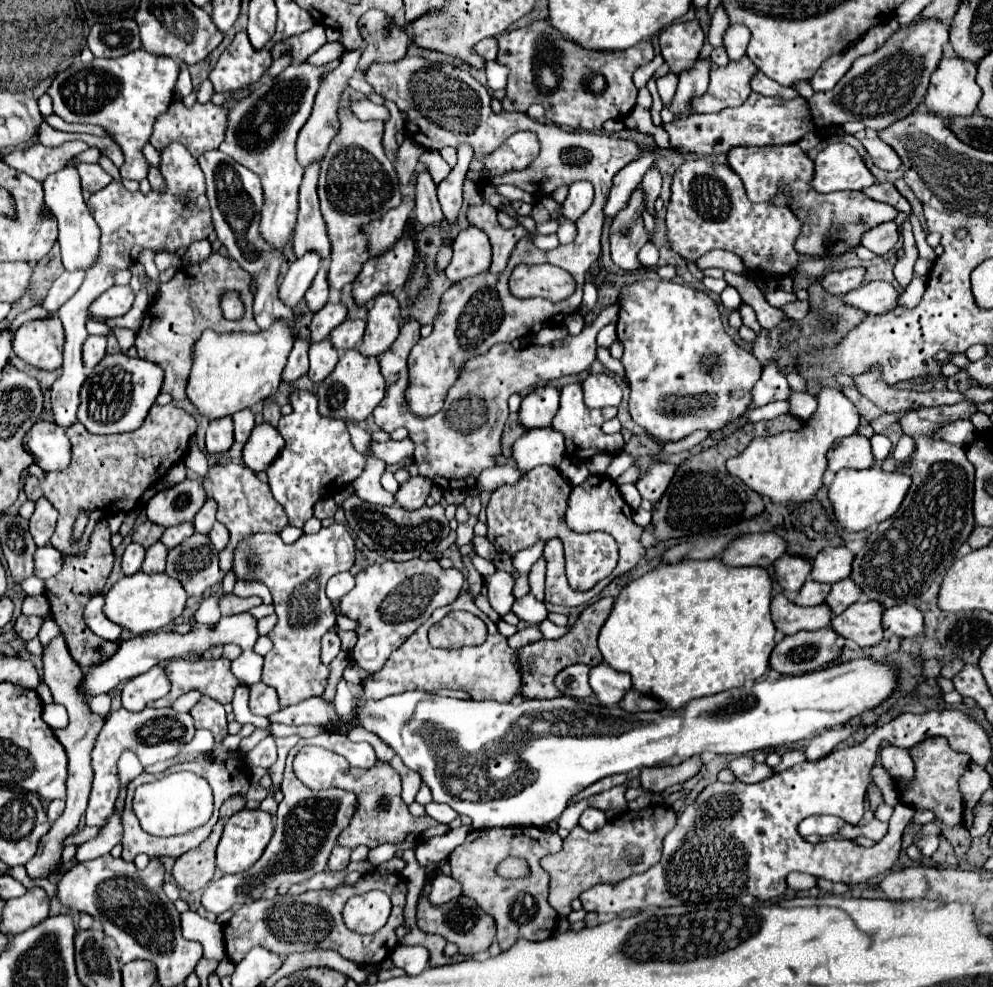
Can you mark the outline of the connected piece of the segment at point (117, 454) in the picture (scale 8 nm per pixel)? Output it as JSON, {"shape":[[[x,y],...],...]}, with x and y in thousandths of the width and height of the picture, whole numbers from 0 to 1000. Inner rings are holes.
{"shape":[[[154,409],[150,415],[146,428],[142,434],[118,440],[118,442],[98,442],[92,440],[82,428],[74,428],[67,434],[67,442],[72,446],[72,468],[61,478],[45,478],[45,482],[39,486],[35,482],[27,482],[23,490],[23,498],[29,507],[37,507],[39,503],[45,503],[59,519],[57,535],[51,545],[51,553],[57,555],[63,563],[82,563],[90,552],[94,533],[110,525],[118,519],[132,519],[138,509],[142,507],[144,498],[150,496],[158,486],[162,486],[172,472],[182,468],[190,454],[190,444],[196,440],[198,428],[192,419],[178,413],[176,409],[160,411]],[[82,517],[102,519],[106,523],[92,523],[90,531],[82,543],[82,547],[72,553],[72,535]]]}

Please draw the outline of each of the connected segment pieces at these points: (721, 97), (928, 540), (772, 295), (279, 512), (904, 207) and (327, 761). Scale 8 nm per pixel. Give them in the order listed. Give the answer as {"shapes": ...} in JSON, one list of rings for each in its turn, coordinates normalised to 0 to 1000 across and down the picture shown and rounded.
{"shapes":[[[[750,57],[744,63],[734,63],[730,69],[716,73],[716,83],[708,99],[696,103],[696,116],[716,116],[734,107],[744,107],[756,95],[754,81],[762,73],[762,67]]],[[[966,407],[960,411],[925,413],[913,417],[905,428],[909,438],[919,442],[923,448],[917,470],[913,470],[911,474],[903,474],[907,478],[913,478],[919,484],[919,490],[903,521],[893,525],[893,529],[887,529],[883,537],[875,541],[871,555],[859,567],[857,580],[857,586],[863,590],[863,594],[867,594],[869,602],[875,608],[887,610],[889,616],[919,610],[930,600],[934,600],[942,586],[958,575],[968,551],[976,545],[982,533],[982,474],[974,466],[972,454],[936,444],[936,438],[946,430],[976,424],[980,417],[984,417],[982,409]]],[[[783,292],[778,294],[771,294],[768,297],[769,302],[773,307],[781,312],[785,312],[795,306],[800,306],[803,301],[800,296],[790,296]]],[[[215,470],[210,472],[208,484],[212,486],[212,501],[217,509],[221,511],[219,527],[229,533],[233,547],[227,557],[220,560],[221,573],[225,580],[231,580],[235,573],[235,559],[241,553],[249,541],[261,541],[261,539],[283,539],[289,533],[289,523],[285,519],[285,513],[275,505],[271,492],[257,484],[257,480],[249,472],[239,470]]],[[[881,184],[879,188],[875,188],[873,193],[869,193],[871,197],[875,197],[875,201],[877,203],[883,203],[883,205],[891,205],[891,207],[895,207],[895,209],[899,209],[901,213],[905,213],[905,215],[915,215],[917,213],[917,209],[915,209],[915,205],[903,195],[903,190],[899,188],[899,186],[895,186],[895,184],[891,184],[891,186],[885,186],[885,184]]],[[[305,756],[295,770],[295,780],[297,780],[299,788],[305,794],[309,794],[311,798],[319,800],[321,794],[331,794],[331,796],[339,796],[339,798],[353,800],[353,802],[362,804],[358,825],[353,829],[349,841],[345,841],[341,851],[339,851],[343,857],[360,859],[362,855],[368,855],[372,859],[378,859],[386,853],[404,855],[404,853],[408,853],[408,849],[412,845],[418,845],[422,853],[428,853],[428,851],[432,851],[440,845],[450,845],[452,843],[450,835],[438,833],[432,827],[418,829],[412,823],[412,817],[404,809],[404,788],[392,772],[380,770],[378,776],[374,776],[374,780],[366,780],[366,778],[353,776],[345,766],[341,766],[341,764],[337,764],[329,758]]]]}

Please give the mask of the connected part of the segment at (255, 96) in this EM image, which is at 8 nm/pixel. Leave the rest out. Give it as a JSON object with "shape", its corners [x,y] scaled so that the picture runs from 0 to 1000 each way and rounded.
{"shape":[[[305,63],[301,67],[291,65],[281,77],[265,81],[263,87],[257,89],[247,101],[227,105],[231,111],[231,128],[221,152],[237,160],[237,164],[243,168],[253,170],[257,176],[261,176],[267,195],[263,237],[269,245],[281,251],[285,251],[293,241],[299,223],[299,193],[305,180],[305,170],[297,160],[297,140],[313,116],[315,101],[325,77],[337,71],[337,67],[339,63],[325,67],[311,63]]]}

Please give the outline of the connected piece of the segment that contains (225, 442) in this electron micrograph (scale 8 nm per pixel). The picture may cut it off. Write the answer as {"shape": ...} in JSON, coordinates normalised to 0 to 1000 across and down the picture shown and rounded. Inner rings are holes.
{"shape":[[[217,424],[217,428],[210,428],[208,432],[208,444],[206,454],[212,460],[229,458],[235,450],[235,428],[233,424]]]}

